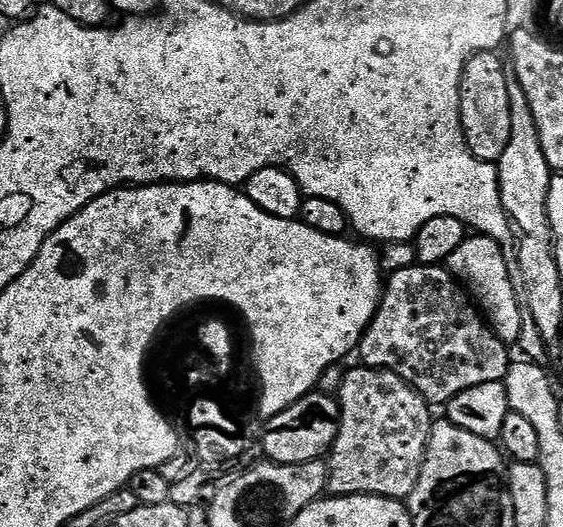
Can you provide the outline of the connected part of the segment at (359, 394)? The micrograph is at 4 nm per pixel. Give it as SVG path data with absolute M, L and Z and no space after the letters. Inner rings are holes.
M358 366L351 368L343 376L343 381L339 384L337 399L339 401L339 433L335 439L335 444L331 447L329 459L326 461L327 466L327 492L332 496L387 496L391 500L406 501L413 494L417 486L417 478L421 478L421 466L427 453L427 443L431 437L431 425L433 423L432 405L419 393L413 385L405 382L397 374L393 374L384 368L368 368Z

